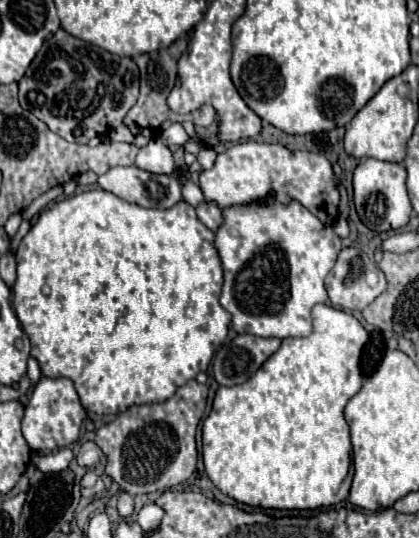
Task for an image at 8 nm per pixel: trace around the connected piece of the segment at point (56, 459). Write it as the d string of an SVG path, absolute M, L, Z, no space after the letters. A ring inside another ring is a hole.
M60 449L60 451L54 451L54 453L46 455L46 457L34 455L34 457L32 457L32 463L34 463L36 467L40 467L44 473L54 473L54 471L64 471L64 469L68 469L72 457L74 457L74 453L72 453L70 449Z

